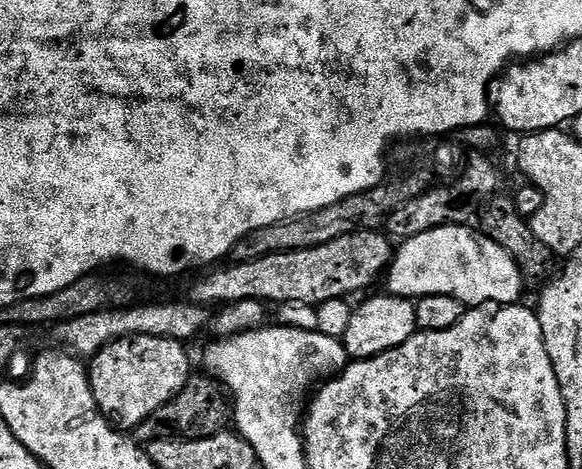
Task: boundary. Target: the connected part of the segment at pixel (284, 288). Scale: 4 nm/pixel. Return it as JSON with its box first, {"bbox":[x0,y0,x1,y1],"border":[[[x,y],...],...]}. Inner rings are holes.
{"bbox":[188,230,392,306],"border":[[[378,230],[353,232],[344,238],[336,238],[336,242],[324,242],[324,246],[268,254],[243,264],[231,263],[230,268],[218,266],[202,274],[207,276],[200,277],[191,286],[188,300],[203,306],[225,306],[245,300],[260,300],[271,305],[286,304],[291,300],[294,304],[317,306],[329,300],[350,298],[353,292],[362,292],[385,277],[392,259],[389,242]]]}

